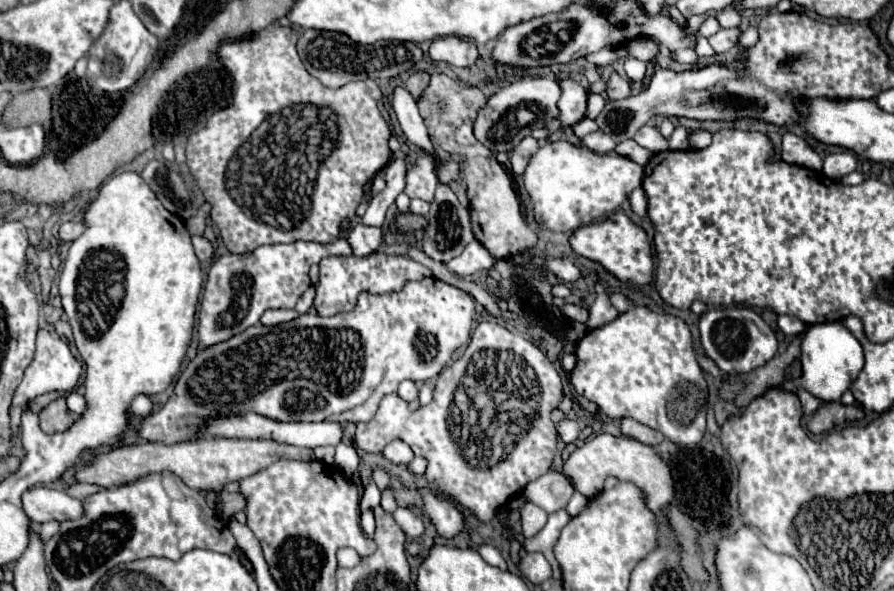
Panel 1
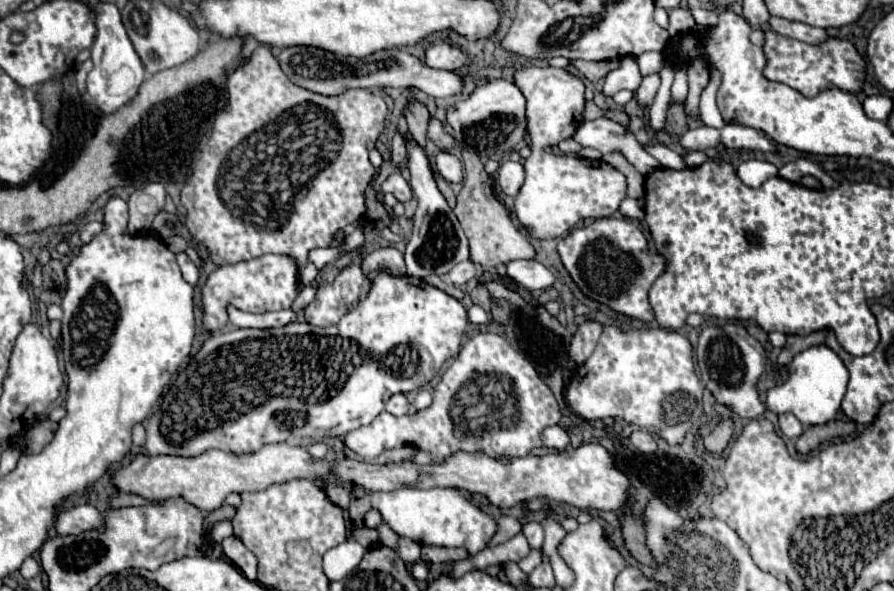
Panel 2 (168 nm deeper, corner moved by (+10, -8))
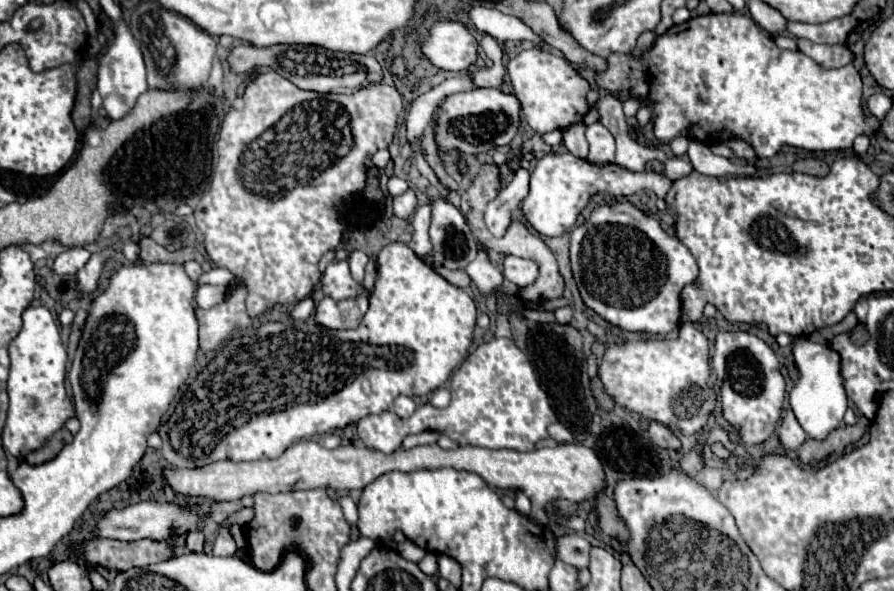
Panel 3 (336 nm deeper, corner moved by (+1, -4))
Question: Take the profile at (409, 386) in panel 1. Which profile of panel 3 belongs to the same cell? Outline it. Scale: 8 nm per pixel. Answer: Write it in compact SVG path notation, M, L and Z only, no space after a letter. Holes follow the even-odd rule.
M399 396L395 402L393 402L393 412L399 416L399 418L409 418L413 412L415 412L415 402L413 402L413 398L409 398L409 396Z

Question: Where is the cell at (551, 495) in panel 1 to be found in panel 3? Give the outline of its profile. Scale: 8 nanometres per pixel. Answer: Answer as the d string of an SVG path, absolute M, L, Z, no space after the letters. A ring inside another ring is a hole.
M567 534L557 538L557 558L569 562L571 566L577 566L579 570L589 566L589 552L591 544L577 534Z

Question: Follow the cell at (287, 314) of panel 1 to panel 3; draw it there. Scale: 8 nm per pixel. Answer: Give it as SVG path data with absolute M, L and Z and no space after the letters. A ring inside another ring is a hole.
M305 298L305 300L301 300L301 302L293 308L291 316L293 316L293 318L297 318L297 320L307 320L307 318L311 316L313 308L315 308L313 300L311 300L311 298Z

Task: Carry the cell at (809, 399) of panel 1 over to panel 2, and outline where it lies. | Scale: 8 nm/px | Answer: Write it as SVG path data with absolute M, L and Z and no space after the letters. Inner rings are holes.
M790 412L780 414L780 416L778 416L778 424L780 424L780 430L782 430L788 438L792 438L792 440L796 440L796 438L804 432L802 422L800 422L794 414L790 414Z

